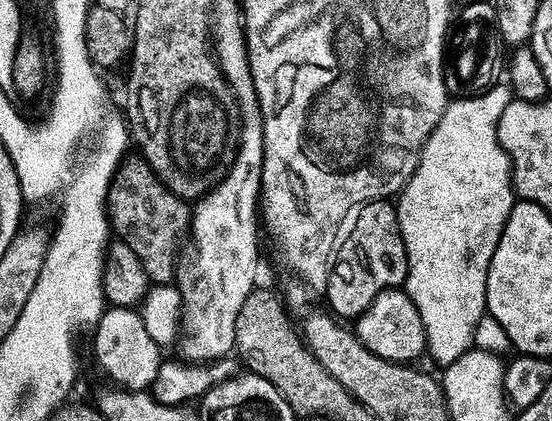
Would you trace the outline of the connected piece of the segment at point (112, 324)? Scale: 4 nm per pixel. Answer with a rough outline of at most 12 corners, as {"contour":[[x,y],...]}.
{"contour":[[128,307],[106,310],[93,336],[110,384],[152,388],[163,351]]}

